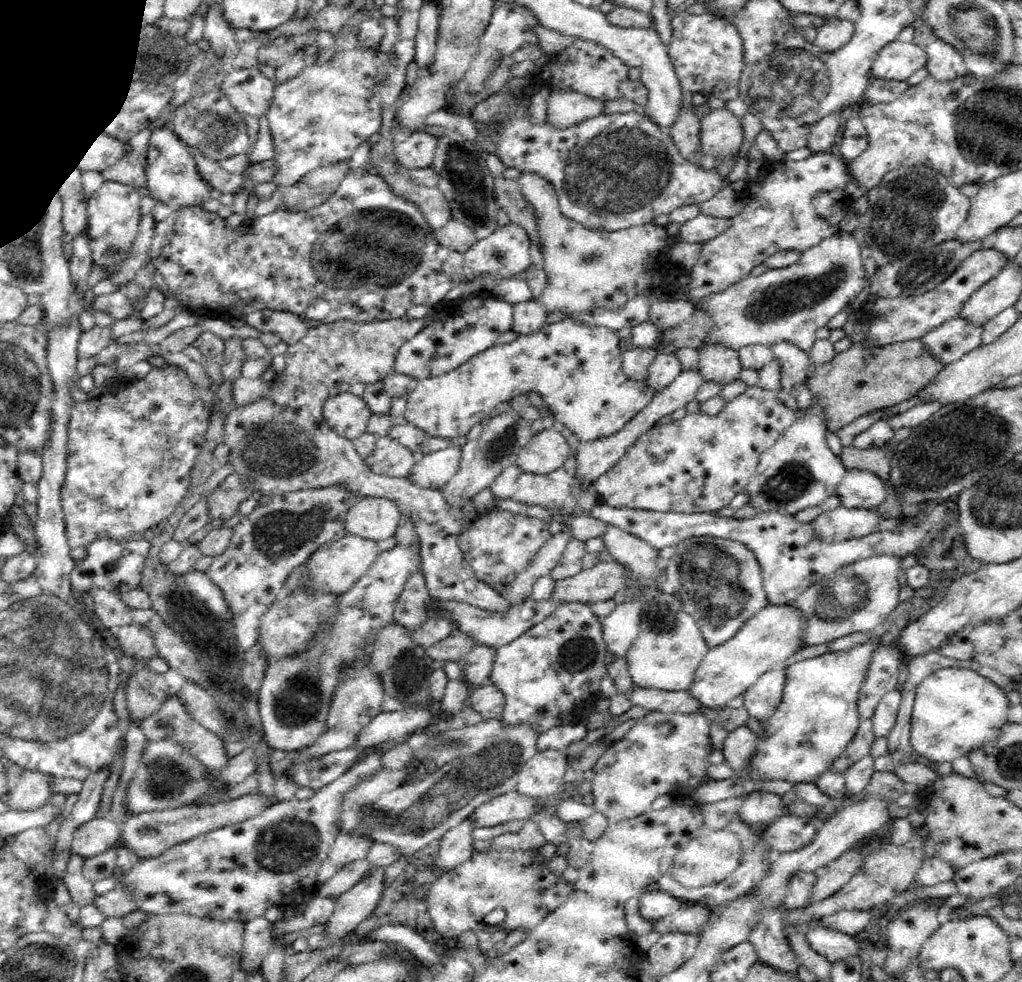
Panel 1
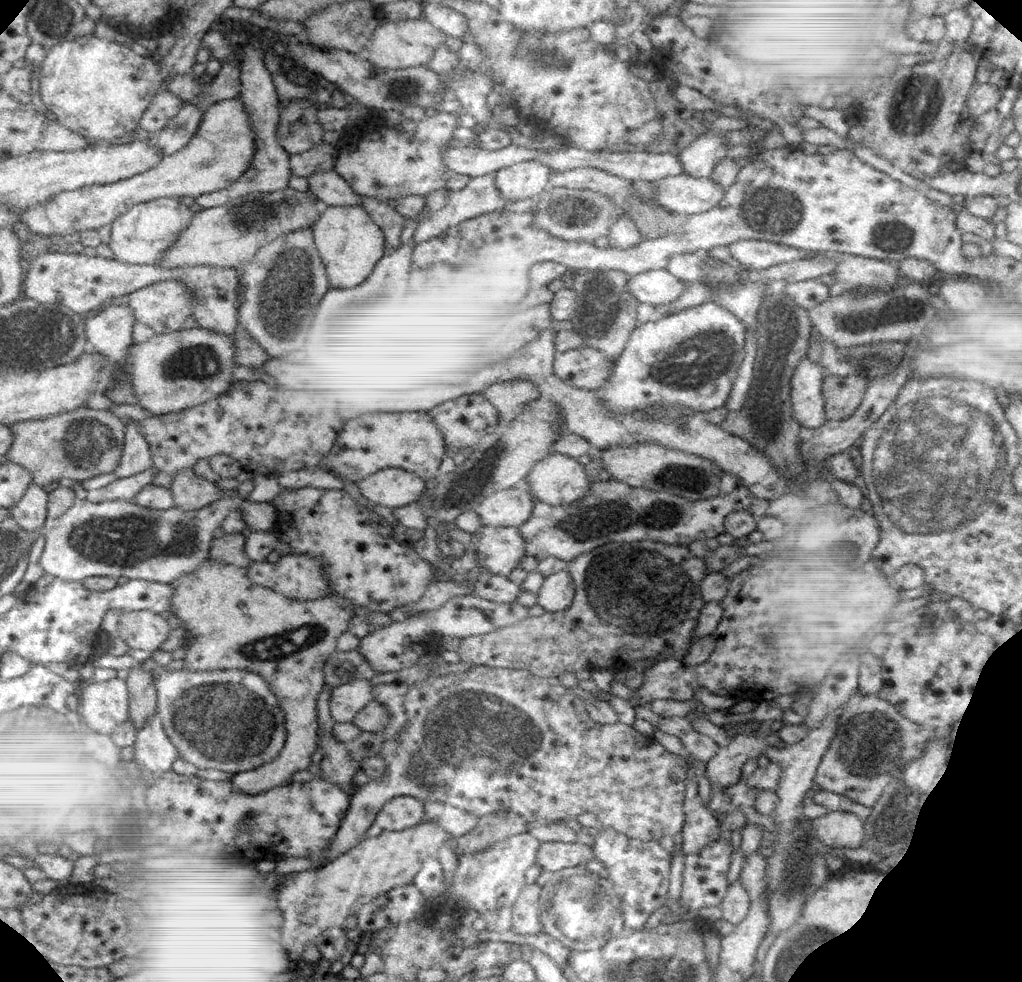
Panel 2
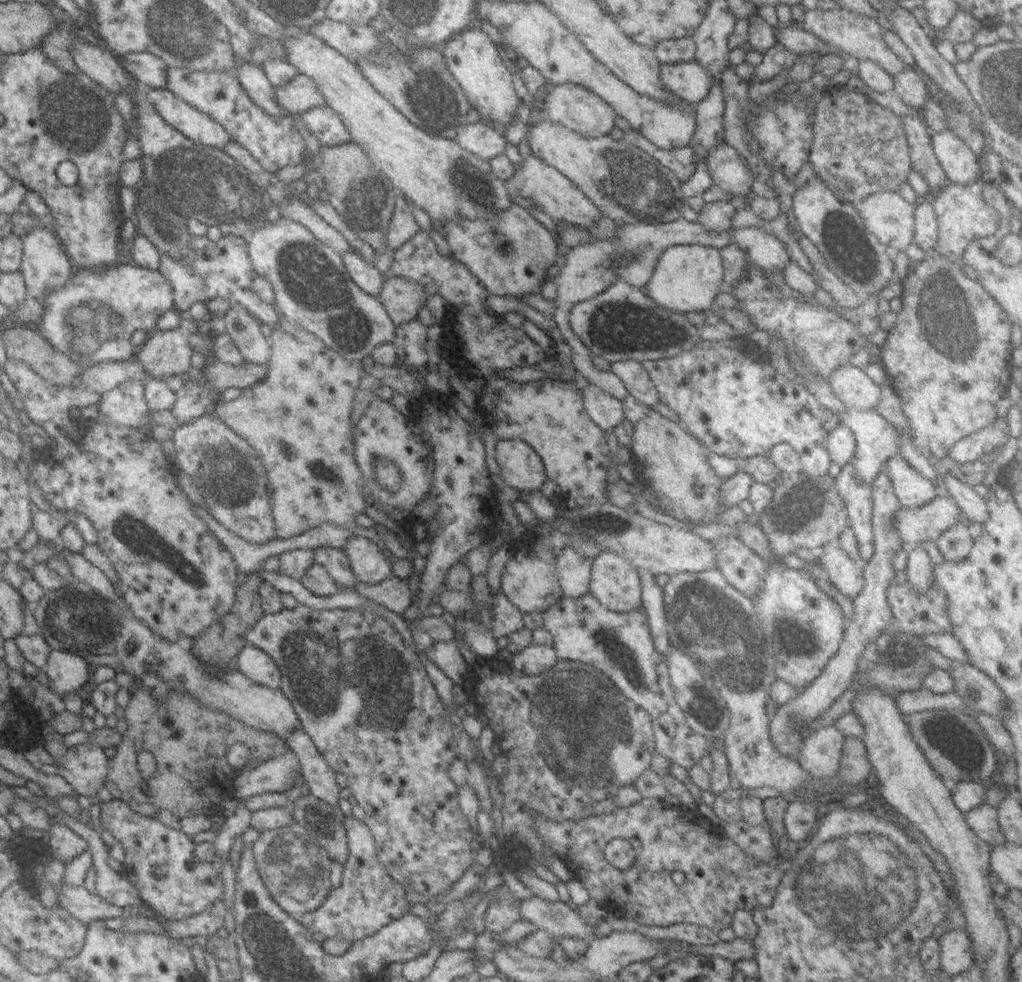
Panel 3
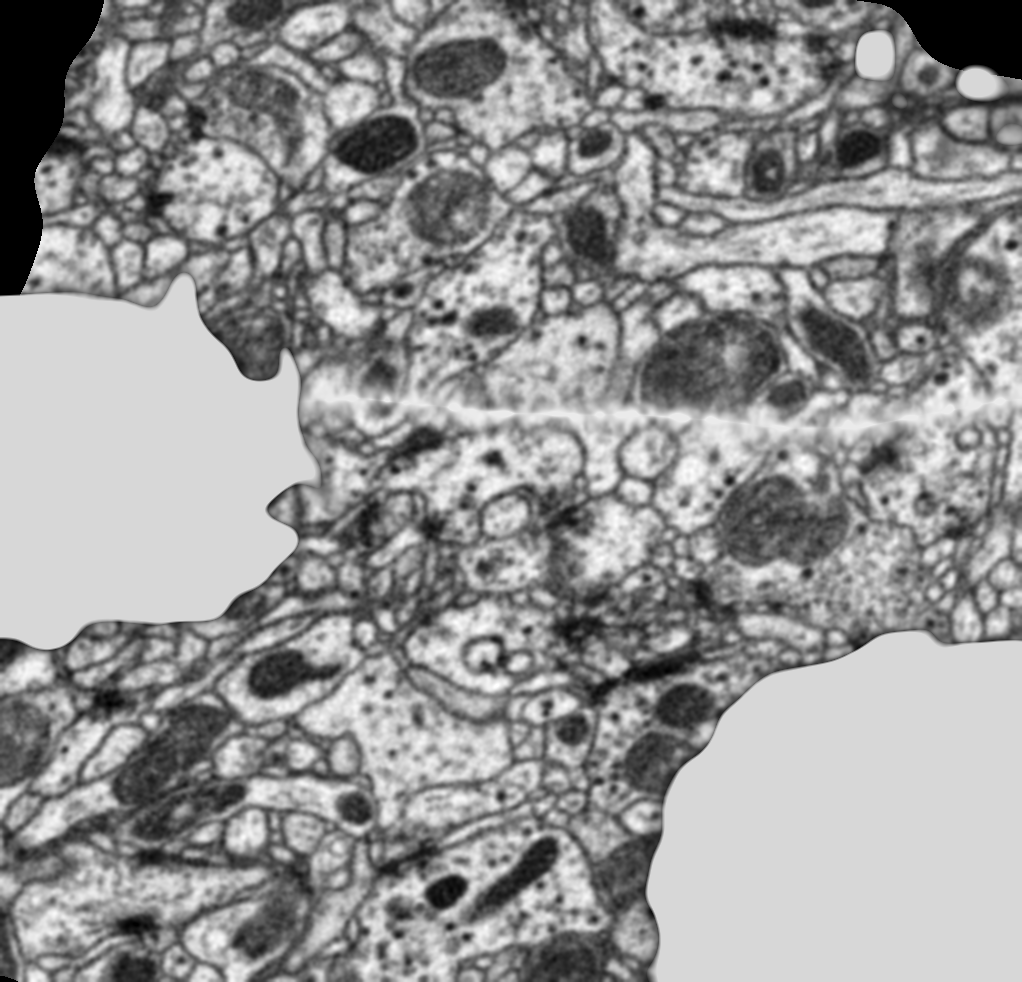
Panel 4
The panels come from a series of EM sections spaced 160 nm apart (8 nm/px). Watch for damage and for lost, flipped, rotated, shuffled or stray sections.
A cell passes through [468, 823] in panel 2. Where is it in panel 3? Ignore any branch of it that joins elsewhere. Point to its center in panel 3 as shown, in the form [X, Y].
[322, 779]

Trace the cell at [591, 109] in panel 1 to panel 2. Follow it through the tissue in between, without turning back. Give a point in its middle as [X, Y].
[235, 622]

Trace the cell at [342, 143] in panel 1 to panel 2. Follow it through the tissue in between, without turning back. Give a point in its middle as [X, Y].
[489, 881]

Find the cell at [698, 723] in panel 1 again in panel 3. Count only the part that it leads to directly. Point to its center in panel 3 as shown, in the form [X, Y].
[764, 251]

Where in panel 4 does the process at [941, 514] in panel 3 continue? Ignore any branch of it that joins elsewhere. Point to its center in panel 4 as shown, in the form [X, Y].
[647, 249]

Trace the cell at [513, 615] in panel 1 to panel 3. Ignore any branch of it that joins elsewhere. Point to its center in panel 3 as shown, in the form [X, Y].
[639, 383]

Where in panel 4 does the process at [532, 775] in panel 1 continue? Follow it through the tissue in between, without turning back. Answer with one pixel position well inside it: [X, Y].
[507, 168]

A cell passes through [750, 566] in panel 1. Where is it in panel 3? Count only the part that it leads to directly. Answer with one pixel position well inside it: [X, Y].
[590, 269]

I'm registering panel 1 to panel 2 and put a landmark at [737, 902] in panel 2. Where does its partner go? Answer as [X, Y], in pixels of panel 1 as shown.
[68, 192]

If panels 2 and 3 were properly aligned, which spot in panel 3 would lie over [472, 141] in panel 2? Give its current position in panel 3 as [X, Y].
[834, 318]

